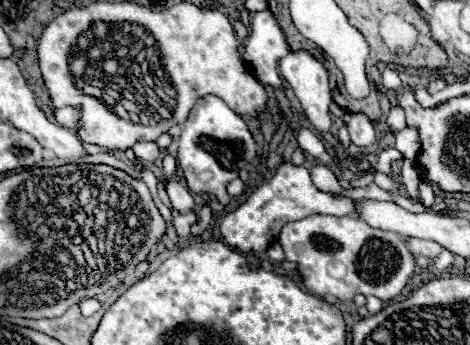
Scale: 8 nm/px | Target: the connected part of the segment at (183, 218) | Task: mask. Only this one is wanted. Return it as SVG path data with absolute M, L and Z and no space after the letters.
M185 212L185 214L177 214L173 218L173 228L181 238L189 238L191 236L191 226L197 222L197 214L195 212Z

